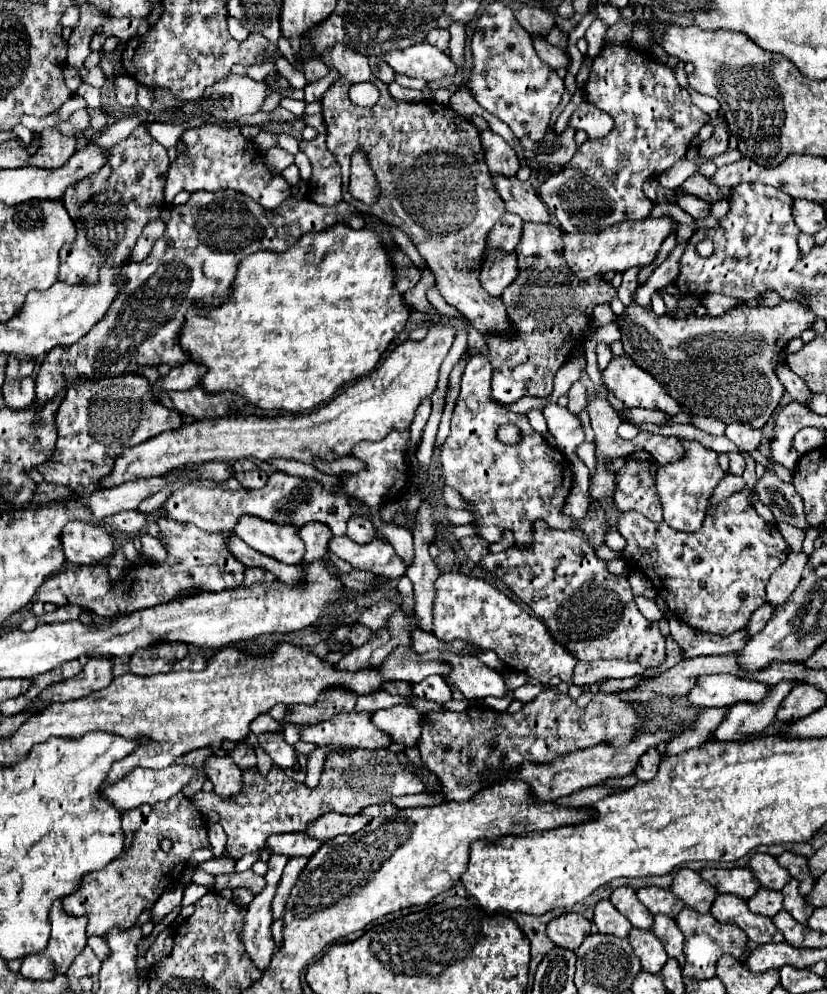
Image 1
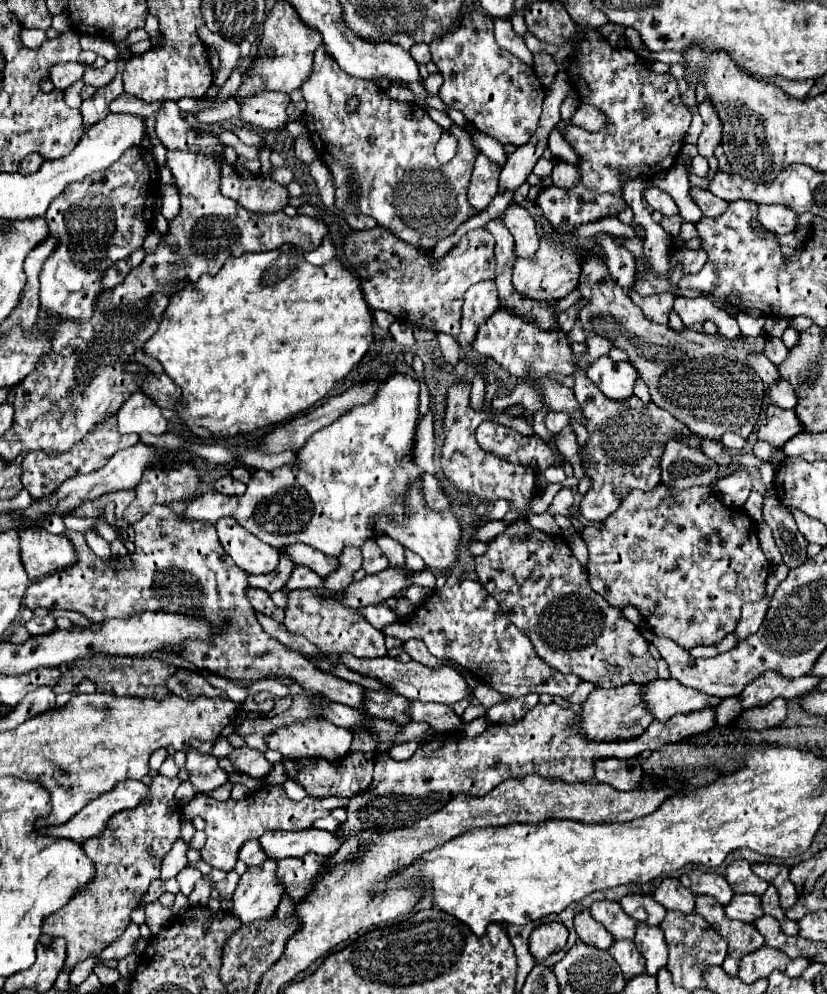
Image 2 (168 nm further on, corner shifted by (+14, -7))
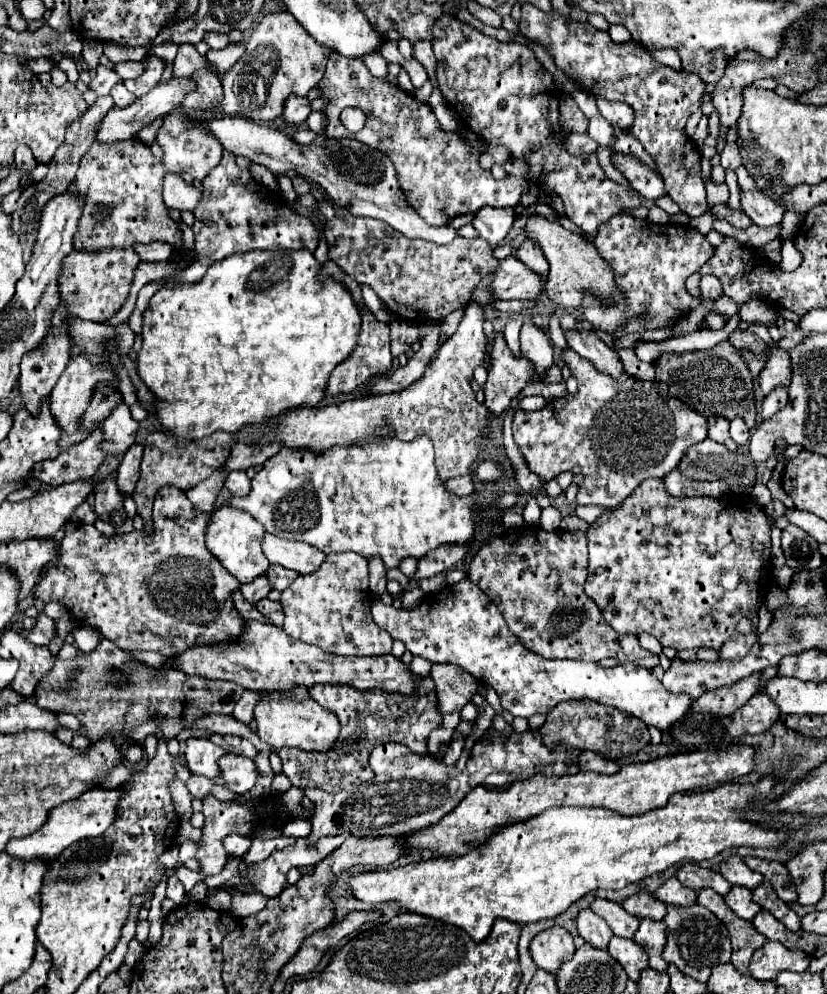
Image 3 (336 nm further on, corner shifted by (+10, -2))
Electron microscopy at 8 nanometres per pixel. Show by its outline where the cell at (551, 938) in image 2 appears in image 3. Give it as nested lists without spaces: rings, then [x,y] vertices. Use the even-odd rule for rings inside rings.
[[[553,926],[553,928],[547,928],[545,932],[539,932],[531,940],[529,952],[539,968],[555,974],[561,962],[573,956],[575,944],[571,934],[563,926]]]

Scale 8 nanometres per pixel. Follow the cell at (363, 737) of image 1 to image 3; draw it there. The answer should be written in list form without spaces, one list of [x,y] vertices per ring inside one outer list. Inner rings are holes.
[[[277,692],[263,694],[257,708],[255,708],[255,722],[257,722],[257,734],[263,742],[273,746],[275,750],[281,750],[283,746],[295,746],[307,752],[327,752],[337,744],[337,736],[341,730],[341,724],[333,712],[325,712],[315,700],[303,700],[303,702],[291,702],[283,700]]]

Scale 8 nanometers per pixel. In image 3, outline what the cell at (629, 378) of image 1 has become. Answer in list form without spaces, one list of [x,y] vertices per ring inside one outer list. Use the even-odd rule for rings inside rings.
[[[579,330],[567,332],[565,338],[567,338],[567,344],[579,356],[591,360],[599,372],[609,374],[613,378],[619,378],[625,374],[625,366],[619,360],[619,354],[613,348],[609,348],[603,340],[599,340],[599,336],[593,330],[589,330],[589,332],[579,332]]]

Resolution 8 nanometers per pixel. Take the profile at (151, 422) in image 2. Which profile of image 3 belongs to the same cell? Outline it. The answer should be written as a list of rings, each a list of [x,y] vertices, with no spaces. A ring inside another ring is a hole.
[[[125,402],[119,404],[111,412],[111,416],[103,422],[103,430],[105,430],[103,450],[113,456],[127,452],[127,448],[135,442],[137,428],[139,424],[133,420],[129,406]]]

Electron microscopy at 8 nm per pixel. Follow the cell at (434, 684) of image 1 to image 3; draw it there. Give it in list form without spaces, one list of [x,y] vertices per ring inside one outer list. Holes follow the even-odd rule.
[[[233,592],[233,600],[235,600],[235,604],[237,604],[237,610],[239,610],[245,618],[265,622],[265,618],[261,616],[261,612],[257,612],[257,610],[255,610],[255,604],[247,602],[247,600],[243,598],[243,594],[241,594],[241,592]]]

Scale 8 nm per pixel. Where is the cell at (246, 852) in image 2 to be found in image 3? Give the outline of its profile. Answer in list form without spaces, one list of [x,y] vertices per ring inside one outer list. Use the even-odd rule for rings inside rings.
[[[233,834],[233,836],[227,836],[227,838],[223,840],[223,844],[225,844],[225,850],[227,850],[231,856],[239,856],[239,858],[243,858],[245,852],[249,852],[251,838],[245,838],[245,836],[237,836],[237,834]]]

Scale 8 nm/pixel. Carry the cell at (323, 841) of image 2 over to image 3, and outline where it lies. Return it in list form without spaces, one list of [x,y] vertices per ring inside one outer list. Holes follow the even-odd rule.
[[[277,836],[277,838],[271,838],[271,840],[253,838],[253,842],[251,842],[251,850],[247,852],[245,862],[247,862],[247,864],[261,862],[261,860],[265,860],[273,850],[285,848],[285,846],[289,846],[289,844],[295,844],[295,838],[287,838],[287,836]]]

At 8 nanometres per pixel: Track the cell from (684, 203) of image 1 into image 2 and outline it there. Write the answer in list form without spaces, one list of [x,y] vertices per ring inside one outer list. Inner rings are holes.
[[[647,187],[647,189],[643,191],[643,199],[647,201],[647,205],[649,205],[651,209],[661,211],[663,215],[677,215],[677,205],[675,205],[675,201],[673,201],[667,193],[663,193],[661,189],[657,189],[657,187]]]

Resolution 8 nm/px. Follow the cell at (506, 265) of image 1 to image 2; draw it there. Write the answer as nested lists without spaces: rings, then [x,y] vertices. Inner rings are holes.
[[[481,281],[465,293],[463,303],[463,317],[461,317],[461,331],[457,341],[463,351],[471,349],[471,343],[477,335],[477,329],[499,309],[499,297],[493,281]]]

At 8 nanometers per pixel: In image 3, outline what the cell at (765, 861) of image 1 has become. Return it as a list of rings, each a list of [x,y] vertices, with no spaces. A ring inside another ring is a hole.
[[[729,856],[725,862],[721,862],[719,872],[723,874],[725,880],[729,880],[733,886],[745,886],[753,890],[757,884],[763,882],[763,876],[759,872],[753,872],[747,868],[745,860],[741,856]]]

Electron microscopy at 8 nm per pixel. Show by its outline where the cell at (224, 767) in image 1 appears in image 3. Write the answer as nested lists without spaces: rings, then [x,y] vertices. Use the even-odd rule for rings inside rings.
[[[189,738],[187,740],[185,758],[187,758],[191,774],[205,776],[205,778],[211,778],[211,780],[219,778],[221,768],[217,764],[217,760],[221,758],[221,754],[225,754],[225,750],[215,746],[209,740],[203,740],[203,738]]]

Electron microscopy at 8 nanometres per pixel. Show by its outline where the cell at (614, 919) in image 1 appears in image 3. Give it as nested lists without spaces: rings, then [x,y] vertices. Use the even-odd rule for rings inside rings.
[[[585,908],[579,912],[577,916],[577,930],[579,930],[579,936],[595,946],[595,948],[607,948],[613,932],[609,928],[609,924],[605,924],[605,920],[601,920],[597,914],[593,914],[591,908]]]

